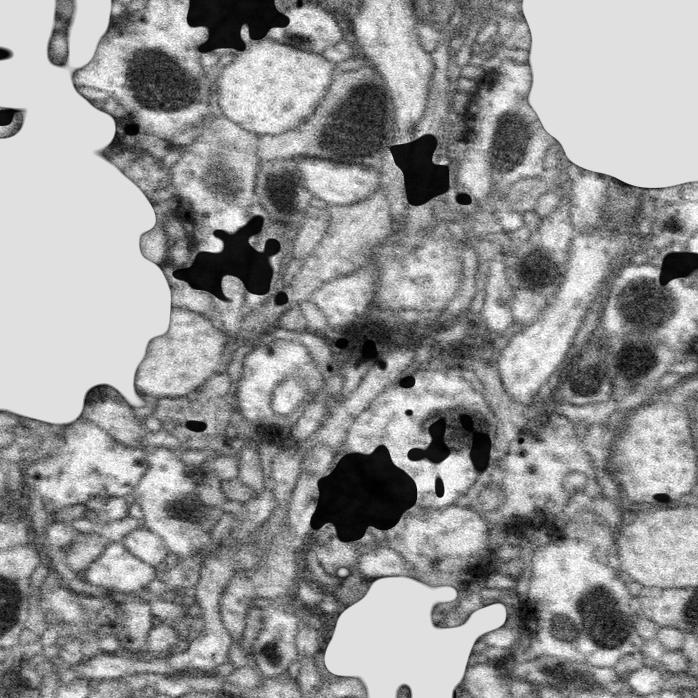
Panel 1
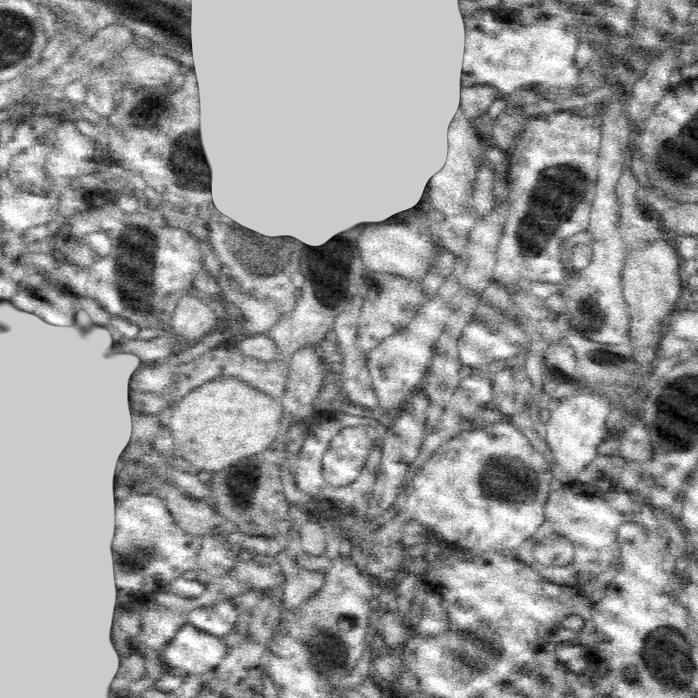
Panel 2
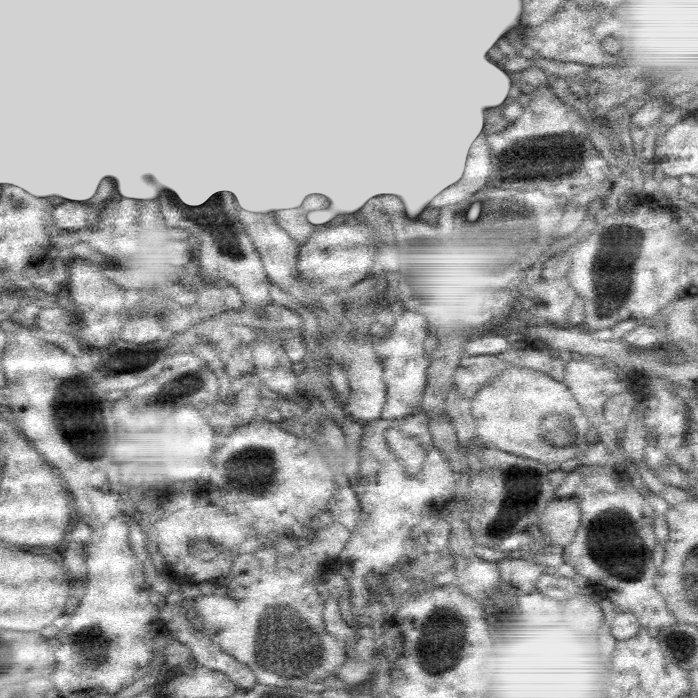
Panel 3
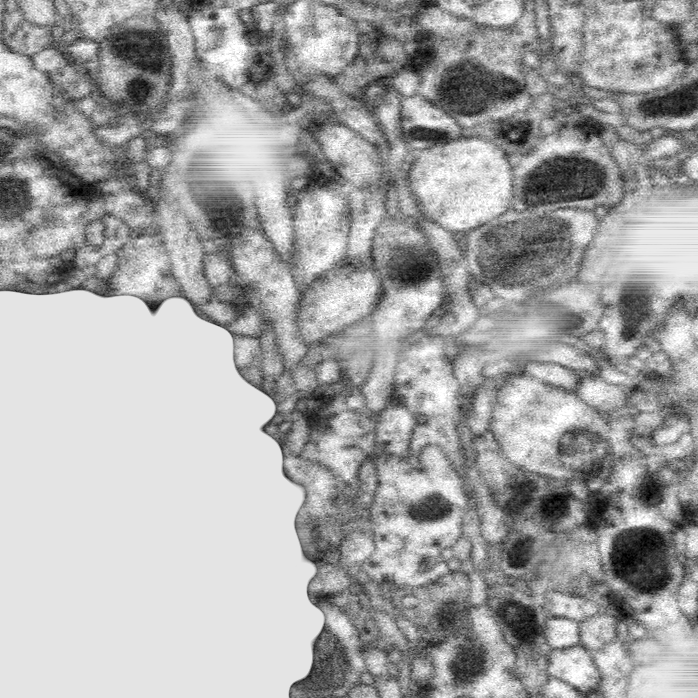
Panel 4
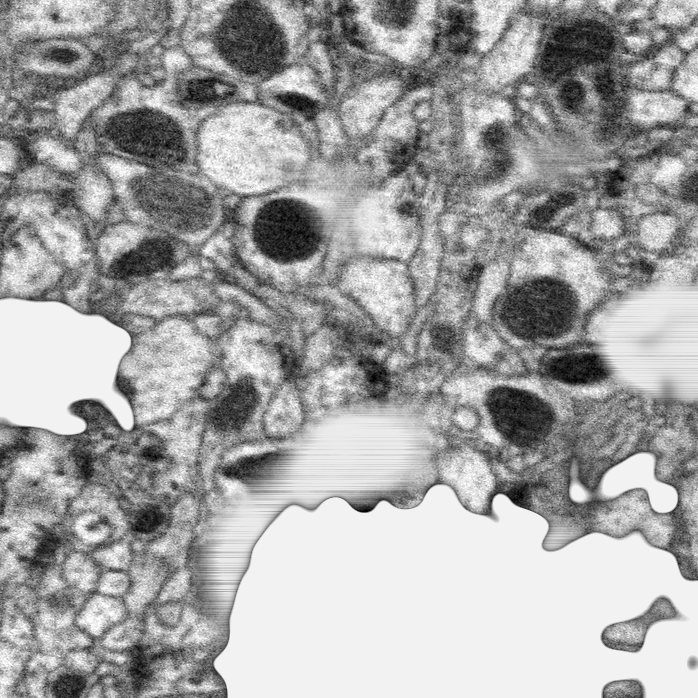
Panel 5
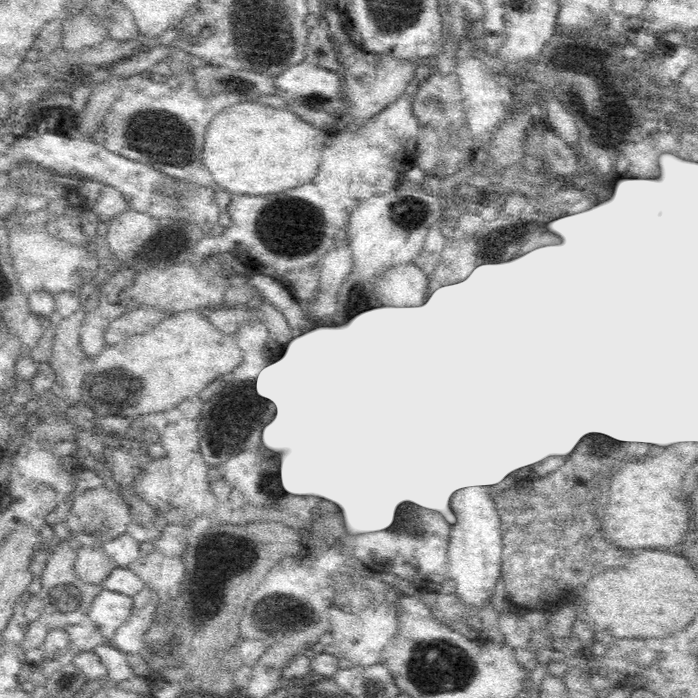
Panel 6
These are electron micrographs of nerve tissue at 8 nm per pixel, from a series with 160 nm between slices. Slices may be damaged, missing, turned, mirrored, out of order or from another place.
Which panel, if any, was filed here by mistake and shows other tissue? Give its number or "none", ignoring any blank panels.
none

